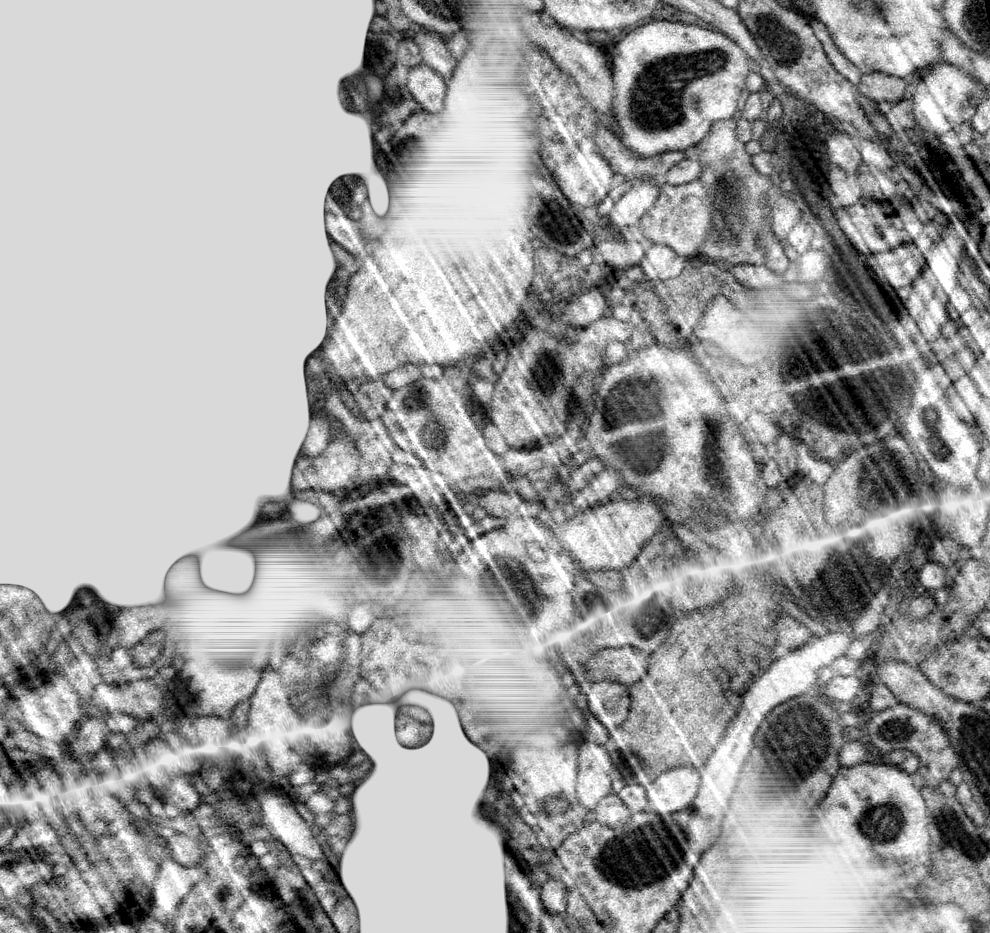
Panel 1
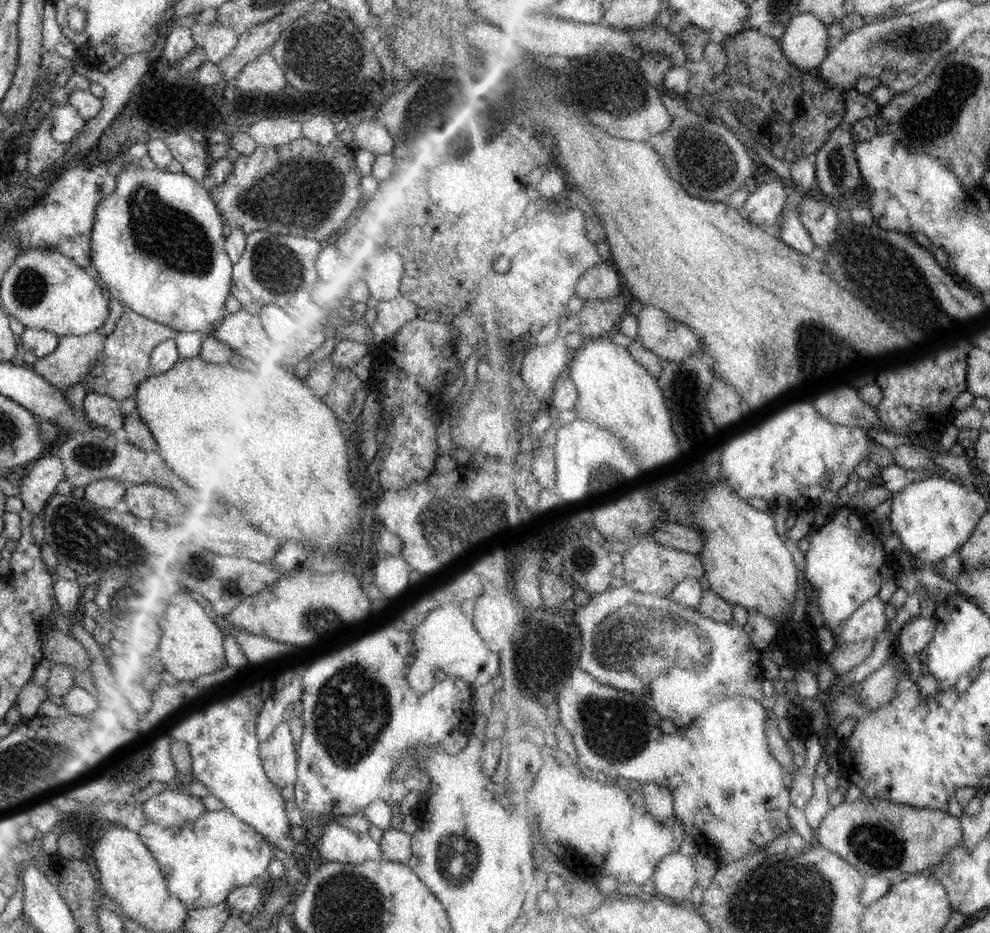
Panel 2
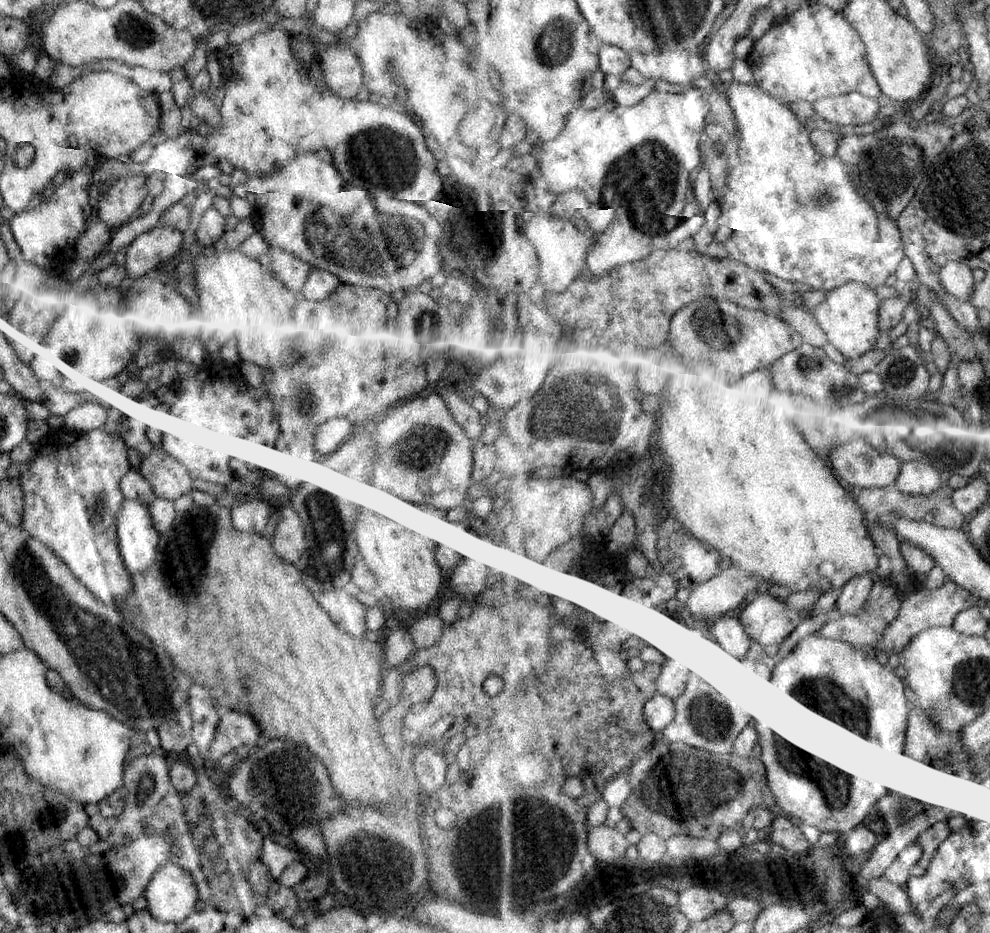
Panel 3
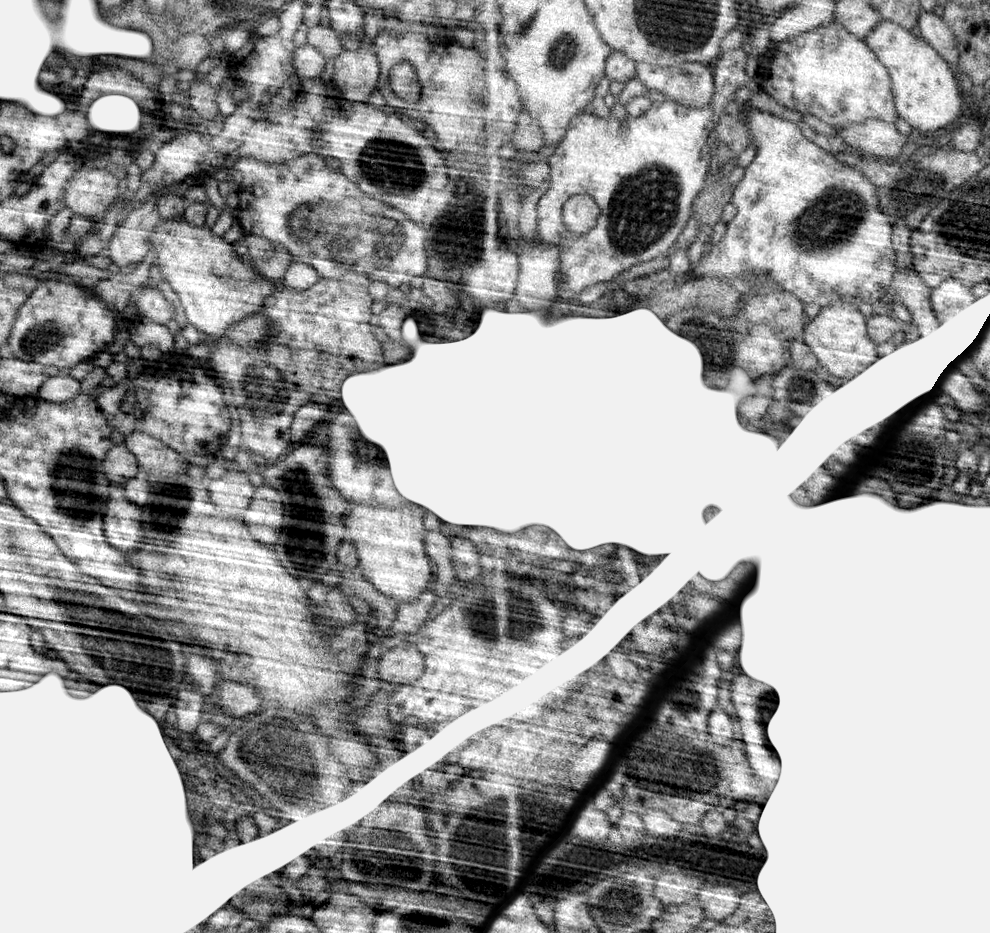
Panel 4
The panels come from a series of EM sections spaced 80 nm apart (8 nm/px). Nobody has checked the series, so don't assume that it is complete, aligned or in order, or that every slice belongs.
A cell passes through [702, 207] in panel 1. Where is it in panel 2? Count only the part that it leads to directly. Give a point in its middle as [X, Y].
[275, 269]

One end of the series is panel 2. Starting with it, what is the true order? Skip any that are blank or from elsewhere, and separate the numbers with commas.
2, 3, 4, 1

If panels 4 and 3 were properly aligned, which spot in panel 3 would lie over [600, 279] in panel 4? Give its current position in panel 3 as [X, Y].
[619, 266]

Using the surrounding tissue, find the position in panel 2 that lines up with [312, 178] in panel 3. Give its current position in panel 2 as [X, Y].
[681, 704]

